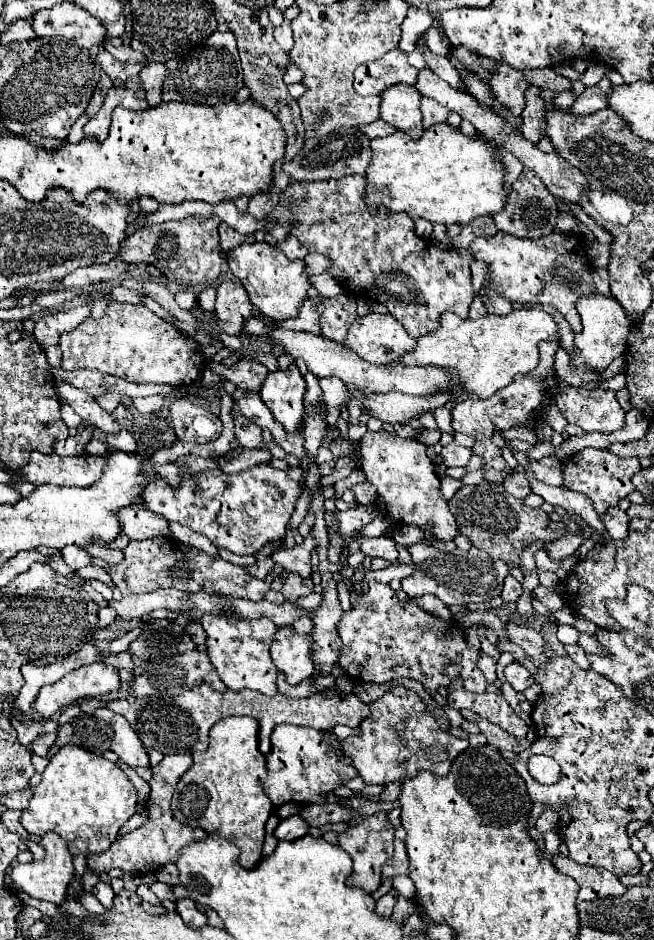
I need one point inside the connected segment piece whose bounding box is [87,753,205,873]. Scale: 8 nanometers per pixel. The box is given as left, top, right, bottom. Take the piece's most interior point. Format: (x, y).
(156, 843)

